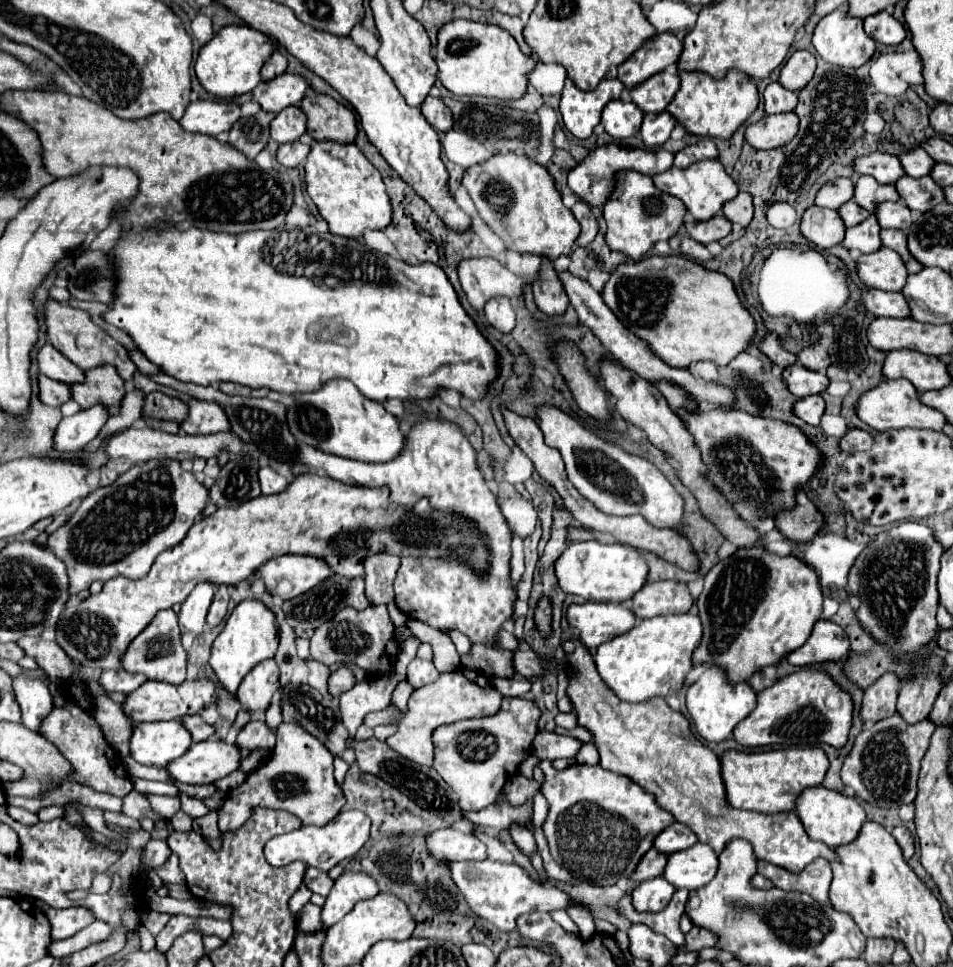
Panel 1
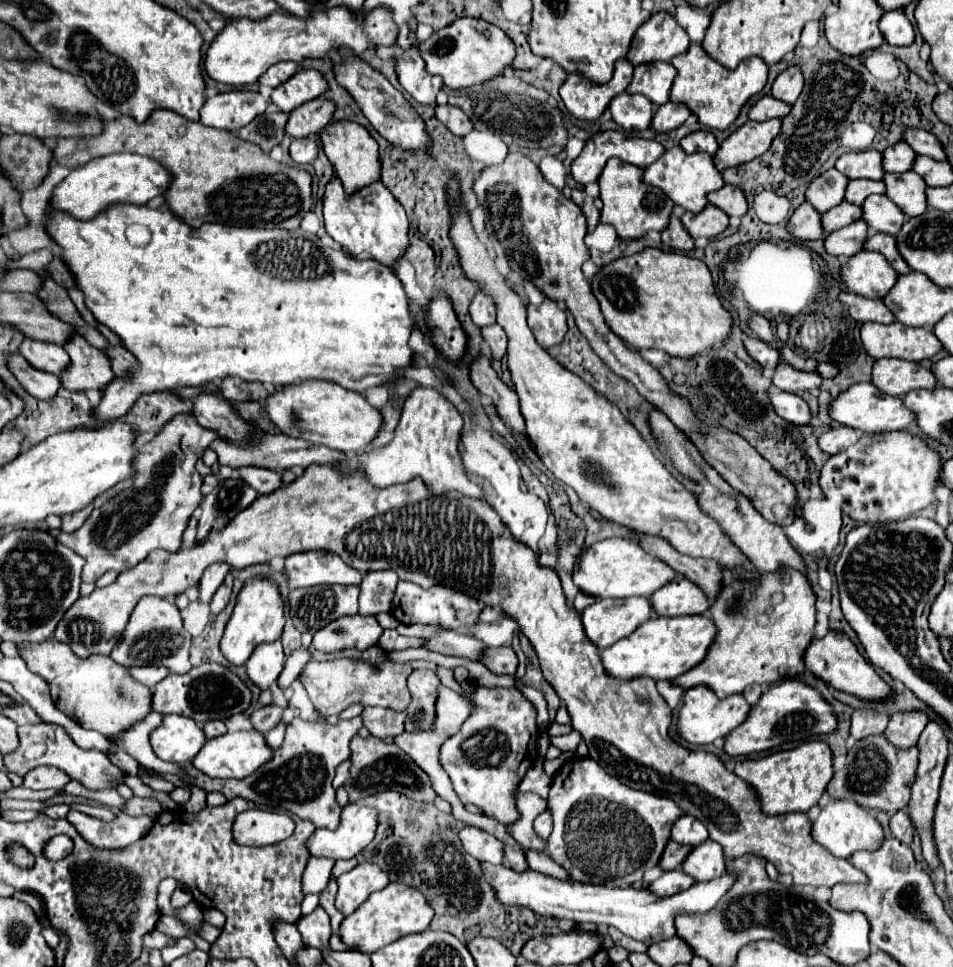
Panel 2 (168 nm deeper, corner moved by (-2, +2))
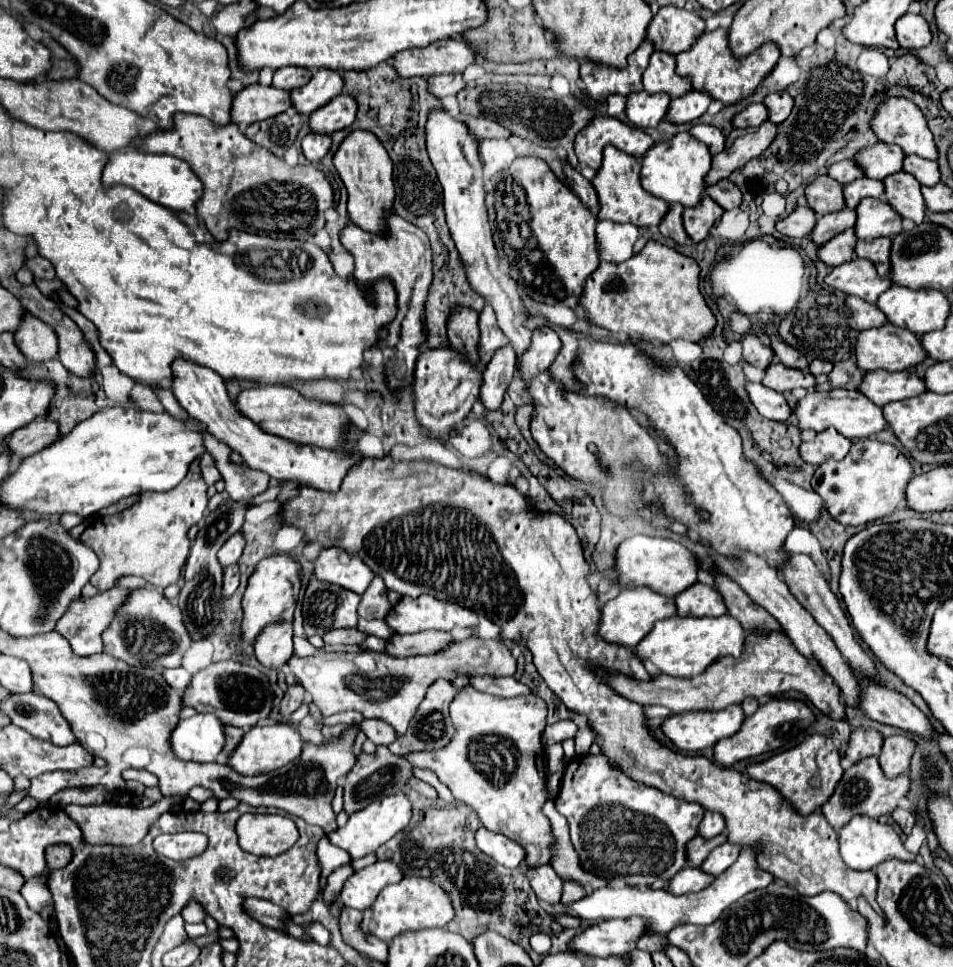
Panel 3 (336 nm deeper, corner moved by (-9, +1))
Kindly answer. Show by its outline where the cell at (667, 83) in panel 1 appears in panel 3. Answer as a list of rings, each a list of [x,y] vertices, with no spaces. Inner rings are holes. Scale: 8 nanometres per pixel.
[[[655,51],[647,71],[643,73],[643,87],[649,93],[663,91],[671,97],[681,97],[691,89],[691,77],[677,77],[675,57],[671,53]]]

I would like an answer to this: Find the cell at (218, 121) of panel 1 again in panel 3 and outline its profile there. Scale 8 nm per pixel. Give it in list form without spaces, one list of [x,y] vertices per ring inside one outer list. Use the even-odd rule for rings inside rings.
[[[249,85],[233,99],[231,121],[233,123],[257,123],[275,117],[291,107],[291,93],[277,87]]]

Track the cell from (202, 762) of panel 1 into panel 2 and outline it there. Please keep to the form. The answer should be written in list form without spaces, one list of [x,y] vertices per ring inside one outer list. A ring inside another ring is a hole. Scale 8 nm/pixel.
[[[256,730],[228,732],[212,740],[206,740],[202,752],[196,754],[196,760],[192,760],[192,766],[210,778],[244,778],[244,776],[250,776],[256,768],[260,768],[270,758],[272,758],[272,752],[266,746],[264,734]]]

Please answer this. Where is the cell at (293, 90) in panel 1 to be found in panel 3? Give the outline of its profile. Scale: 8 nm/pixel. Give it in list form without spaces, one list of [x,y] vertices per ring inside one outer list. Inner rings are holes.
[[[319,69],[311,81],[299,89],[291,91],[293,107],[299,113],[311,115],[319,107],[327,105],[333,97],[343,93],[343,77],[333,69]]]

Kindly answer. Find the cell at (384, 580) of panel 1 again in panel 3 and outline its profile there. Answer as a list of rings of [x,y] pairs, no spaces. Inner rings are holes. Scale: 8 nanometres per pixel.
[[[375,577],[369,589],[361,595],[359,617],[365,615],[365,619],[383,619],[389,613],[389,609],[391,605],[387,601],[387,587],[381,577]]]

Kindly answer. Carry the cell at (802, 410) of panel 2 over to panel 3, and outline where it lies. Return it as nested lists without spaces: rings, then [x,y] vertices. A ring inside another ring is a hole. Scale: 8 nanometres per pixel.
[[[747,383],[747,393],[751,397],[751,403],[757,407],[757,411],[773,421],[787,421],[791,417],[791,407],[787,405],[785,397],[777,391],[767,389],[761,383]]]

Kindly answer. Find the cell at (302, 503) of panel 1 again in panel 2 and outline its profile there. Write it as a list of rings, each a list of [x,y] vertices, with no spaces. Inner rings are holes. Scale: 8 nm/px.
[[[314,464],[314,466],[306,468],[304,474],[302,474],[300,478],[296,478],[294,482],[290,482],[290,484],[278,488],[278,490],[272,492],[272,494],[258,496],[244,512],[238,512],[220,532],[208,532],[208,536],[206,536],[202,542],[194,542],[192,546],[180,548],[178,552],[162,552],[162,550],[150,552],[150,554],[148,554],[148,560],[140,562],[140,564],[138,564],[136,568],[132,568],[132,570],[122,572],[112,584],[108,584],[108,586],[104,586],[104,588],[96,588],[90,596],[80,596],[80,598],[76,600],[76,604],[72,604],[72,608],[64,614],[64,618],[60,620],[60,624],[56,626],[56,640],[68,644],[70,650],[72,650],[78,658],[88,658],[88,656],[92,656],[92,654],[110,656],[112,648],[114,648],[116,642],[120,640],[120,636],[122,636],[122,632],[124,632],[124,628],[126,628],[126,624],[128,624],[128,620],[130,620],[130,614],[132,614],[134,606],[138,604],[138,600],[140,600],[142,596],[160,596],[160,598],[172,596],[172,598],[176,598],[176,596],[180,596],[180,594],[184,594],[186,590],[194,588],[194,586],[198,584],[198,580],[200,580],[204,568],[208,568],[208,566],[214,564],[214,562],[226,562],[230,568],[242,570],[242,568],[246,568],[246,566],[264,564],[264,562],[270,562],[270,560],[276,558],[276,556],[282,556],[282,558],[284,558],[284,556],[290,556],[290,554],[300,552],[300,550],[328,550],[328,552],[336,552],[348,566],[356,568],[356,570],[362,572],[362,574],[368,574],[368,572],[374,572],[374,570],[394,570],[394,572],[400,576],[400,580],[410,580],[410,582],[414,582],[414,584],[418,584],[418,586],[422,586],[422,588],[430,588],[430,586],[434,586],[434,584],[444,584],[444,586],[458,588],[458,590],[462,590],[462,592],[474,596],[476,600],[480,600],[480,602],[486,604],[486,606],[500,606],[508,616],[512,616],[512,618],[518,620],[520,632],[524,632],[524,634],[530,638],[532,646],[536,648],[536,654],[538,654],[538,660],[540,660],[544,678],[552,684],[552,688],[556,690],[556,694],[560,696],[560,700],[564,702],[564,706],[568,708],[568,714],[570,714],[570,718],[572,718],[572,728],[582,734],[582,738],[584,738],[584,742],[586,742],[586,746],[588,746],[588,750],[590,750],[590,758],[596,760],[606,774],[614,776],[616,780],[620,780],[622,784],[626,784],[626,786],[630,786],[630,788],[672,798],[672,800],[680,806],[682,812],[686,812],[688,816],[694,816],[694,818],[700,820],[704,826],[708,826],[710,840],[714,840],[714,842],[718,842],[718,844],[722,846],[726,858],[738,858],[738,856],[744,856],[744,854],[758,854],[758,856],[766,858],[768,862],[772,862],[780,874],[790,874],[790,876],[794,878],[794,884],[796,884],[796,886],[828,886],[828,888],[832,888],[834,884],[840,884],[840,882],[866,882],[864,872],[856,870],[848,860],[840,860],[840,858],[832,856],[826,848],[822,848],[820,844],[816,844],[816,842],[812,840],[812,836],[810,836],[810,824],[812,824],[812,822],[810,822],[810,818],[808,818],[806,814],[784,814],[784,816],[772,816],[772,818],[766,816],[766,814],[762,814],[760,804],[756,802],[756,794],[750,790],[750,786],[748,786],[744,780],[740,780],[736,774],[728,772],[716,754],[712,754],[712,752],[694,752],[694,750],[688,750],[688,748],[680,746],[678,742],[674,742],[674,740],[670,738],[670,734],[668,734],[668,728],[670,728],[670,724],[672,724],[672,710],[670,710],[670,706],[666,704],[666,700],[658,694],[656,682],[654,682],[652,678],[640,678],[640,690],[638,690],[638,680],[636,680],[636,682],[624,682],[624,684],[620,684],[620,682],[608,678],[608,674],[606,674],[604,668],[602,668],[598,648],[586,638],[584,628],[580,630],[580,616],[576,616],[576,612],[566,606],[566,596],[564,596],[564,592],[562,592],[558,574],[556,574],[552,568],[540,566],[540,564],[536,562],[536,558],[534,558],[534,552],[532,552],[526,544],[516,542],[516,540],[512,538],[512,534],[508,532],[508,528],[502,524],[502,520],[496,516],[496,512],[494,512],[484,500],[466,498],[466,496],[460,494],[460,492],[438,494],[438,496],[436,496],[436,528],[434,528],[434,494],[428,492],[426,484],[424,484],[420,478],[414,478],[414,480],[410,480],[410,482],[406,482],[406,484],[396,484],[396,486],[388,486],[388,488],[376,488],[376,486],[372,486],[370,482],[366,482],[366,478],[364,478],[362,474],[346,476],[346,474],[340,474],[340,472],[336,472],[336,470],[328,468],[328,466],[318,466],[318,464]],[[450,502],[452,502],[452,546],[450,546],[450,516],[448,516],[448,506],[450,506]]]

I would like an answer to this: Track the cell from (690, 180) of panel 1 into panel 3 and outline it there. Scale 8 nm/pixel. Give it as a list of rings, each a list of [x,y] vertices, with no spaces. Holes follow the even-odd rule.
[[[677,133],[669,141],[655,143],[641,159],[641,185],[655,197],[665,199],[667,203],[681,203],[683,207],[695,207],[701,201],[705,189],[705,175],[711,169],[711,153],[707,145],[695,141],[691,133]]]

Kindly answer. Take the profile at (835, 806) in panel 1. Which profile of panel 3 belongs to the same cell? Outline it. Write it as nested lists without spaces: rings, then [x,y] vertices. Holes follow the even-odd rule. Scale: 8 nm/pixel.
[[[853,817],[841,831],[839,831],[839,845],[841,845],[841,857],[843,861],[857,871],[867,871],[875,869],[879,863],[889,861],[889,859],[901,859],[901,861],[915,861],[915,855],[909,853],[901,837],[895,833],[891,825],[881,825],[875,819],[869,817]]]

